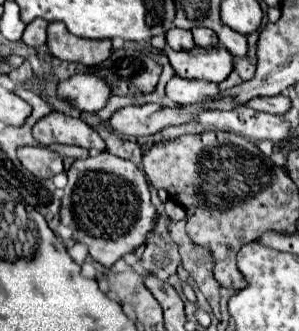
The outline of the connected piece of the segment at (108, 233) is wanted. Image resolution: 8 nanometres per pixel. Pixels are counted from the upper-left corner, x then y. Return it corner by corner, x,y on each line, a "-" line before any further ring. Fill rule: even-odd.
110,153
78,159
68,169
60,221
72,229
72,239
84,243
94,261
112,267
122,255
132,253
152,231
156,209
150,203
150,191
144,173
126,159

